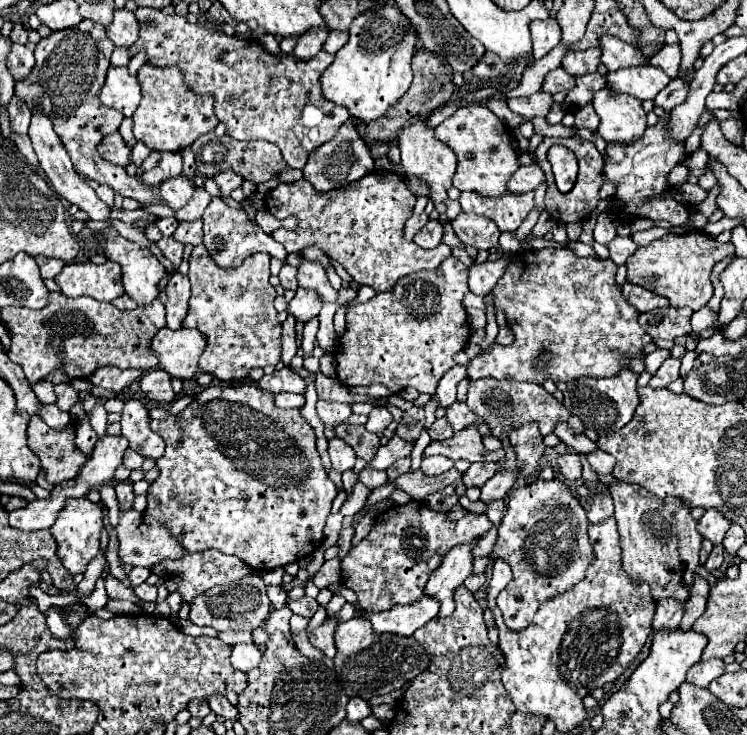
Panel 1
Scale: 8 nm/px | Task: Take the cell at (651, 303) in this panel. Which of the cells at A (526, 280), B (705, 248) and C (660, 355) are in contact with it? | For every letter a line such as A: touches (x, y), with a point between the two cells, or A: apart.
A: touches (628, 302)
B: touches (649, 290)
C: apart

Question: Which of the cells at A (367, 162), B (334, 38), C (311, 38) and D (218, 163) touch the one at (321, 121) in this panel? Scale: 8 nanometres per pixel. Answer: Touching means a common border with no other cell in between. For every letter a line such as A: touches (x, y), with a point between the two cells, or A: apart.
A: touches (324, 142)
B: touches (328, 52)
C: touches (306, 60)
D: touches (263, 140)

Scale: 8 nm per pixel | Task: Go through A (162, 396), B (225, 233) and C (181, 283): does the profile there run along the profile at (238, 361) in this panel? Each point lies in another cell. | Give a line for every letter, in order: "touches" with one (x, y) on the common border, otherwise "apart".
A: apart
B: touches (232, 266)
C: touches (188, 300)

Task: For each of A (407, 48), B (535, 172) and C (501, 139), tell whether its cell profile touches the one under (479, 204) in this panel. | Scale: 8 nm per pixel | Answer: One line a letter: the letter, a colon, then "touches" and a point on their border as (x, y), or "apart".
A: apart
B: touches (520, 193)
C: touches (485, 196)

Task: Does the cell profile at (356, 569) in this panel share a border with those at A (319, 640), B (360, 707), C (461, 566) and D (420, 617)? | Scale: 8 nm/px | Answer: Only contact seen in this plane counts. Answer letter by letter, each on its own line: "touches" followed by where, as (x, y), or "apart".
A: apart
B: apart
C: touches (442, 560)
D: touches (394, 606)

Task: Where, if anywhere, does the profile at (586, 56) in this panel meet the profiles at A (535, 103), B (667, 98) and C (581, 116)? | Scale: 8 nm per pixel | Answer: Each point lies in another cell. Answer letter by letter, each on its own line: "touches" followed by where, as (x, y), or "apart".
A: apart
B: apart
C: apart

